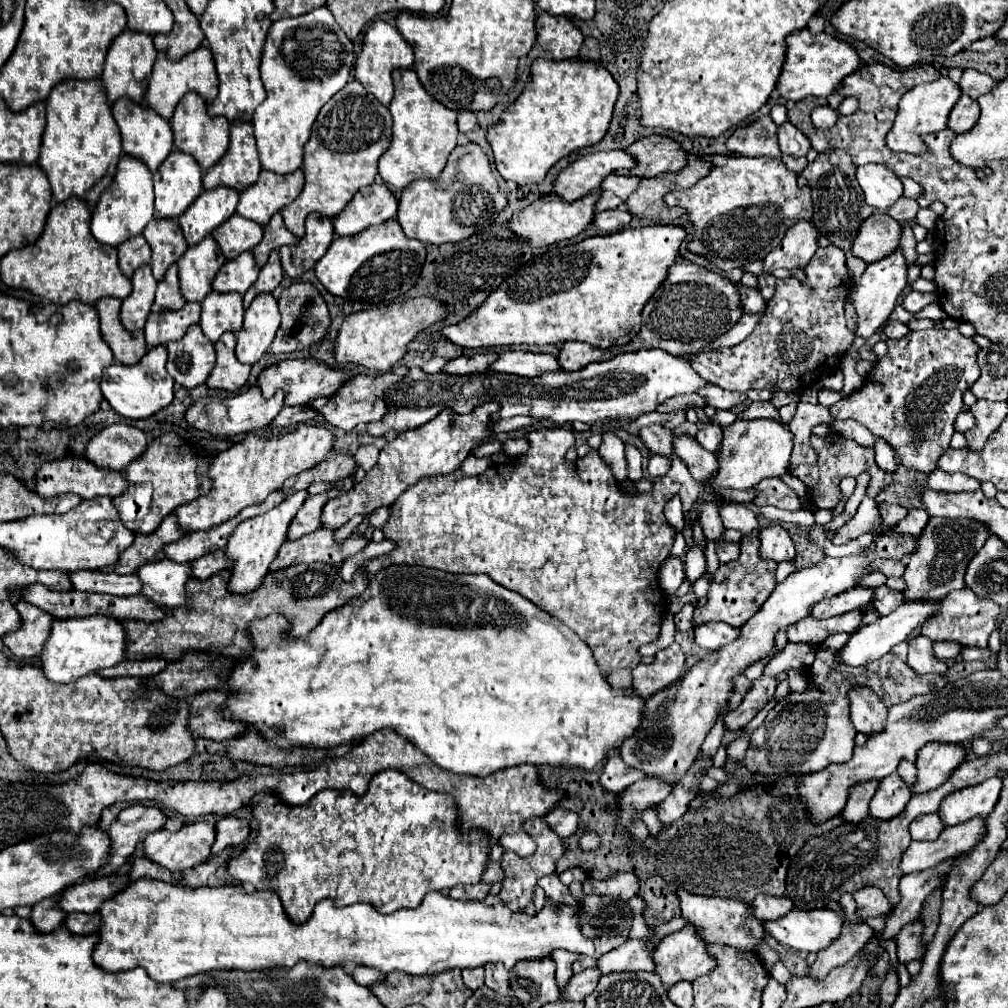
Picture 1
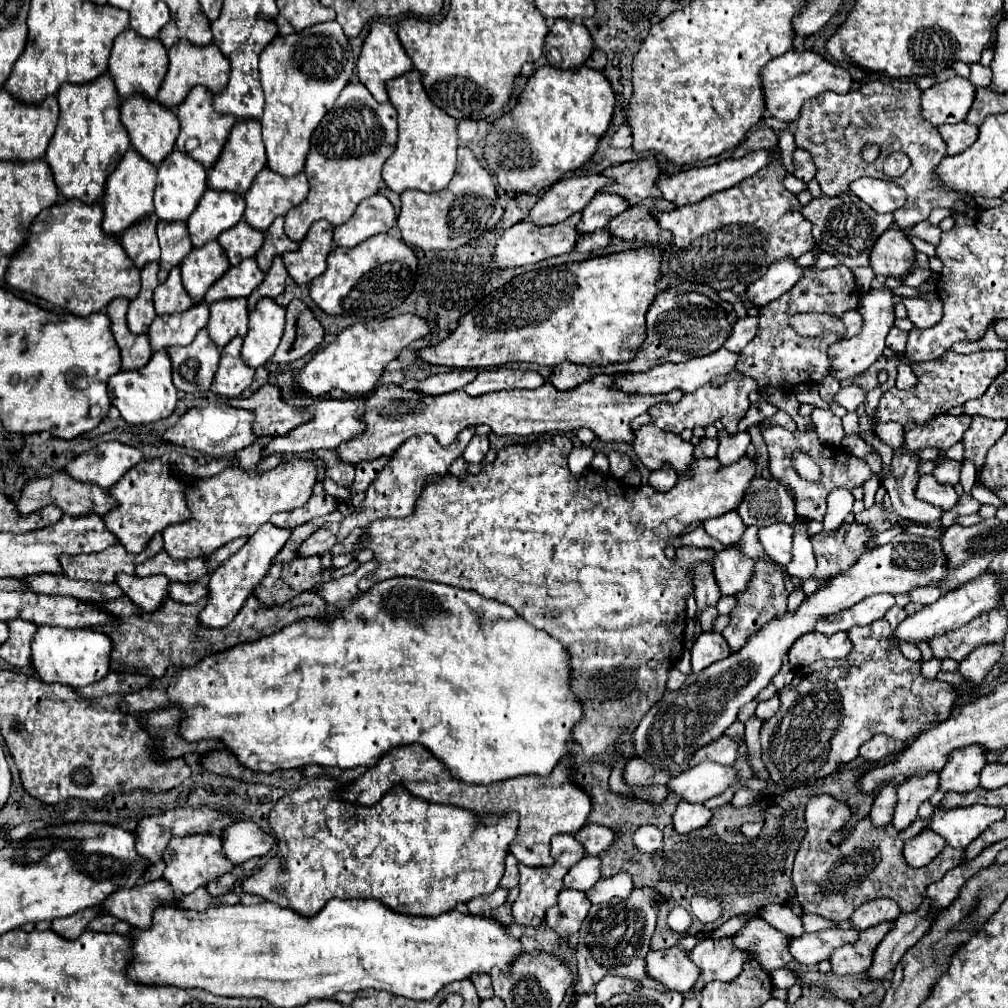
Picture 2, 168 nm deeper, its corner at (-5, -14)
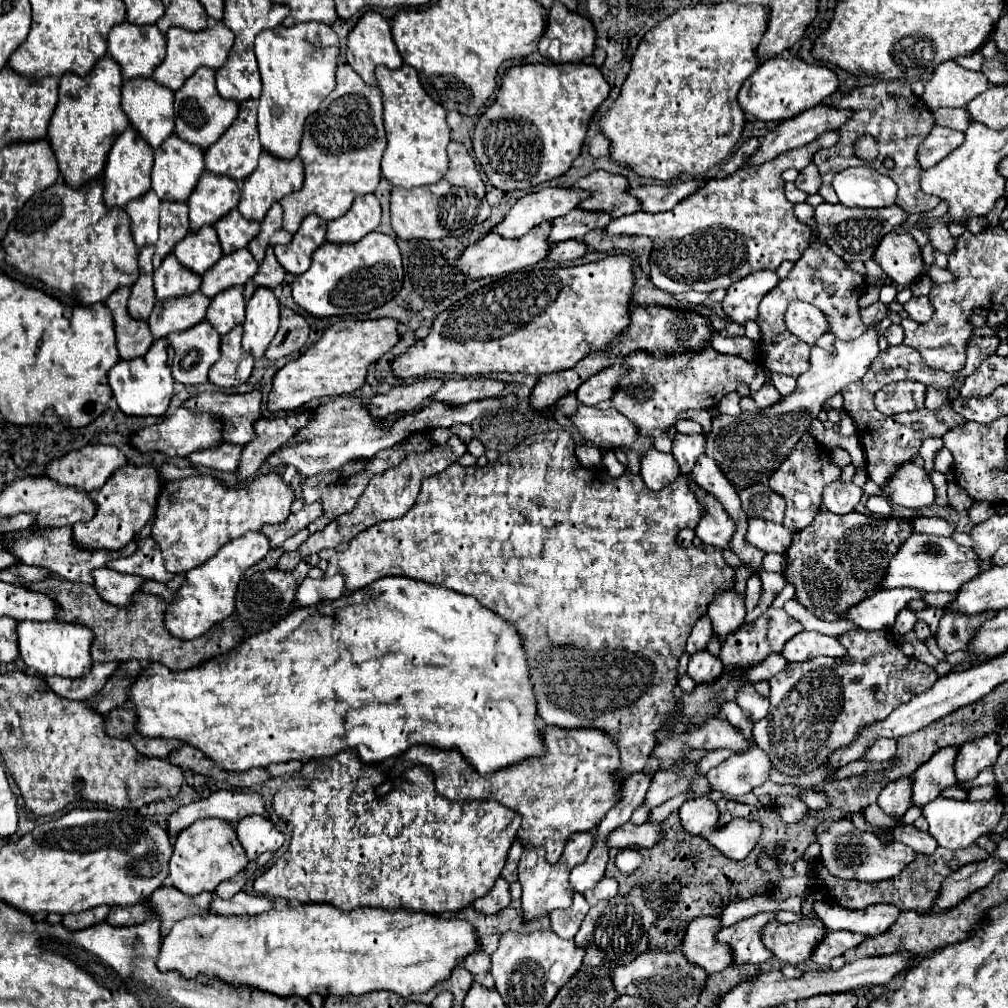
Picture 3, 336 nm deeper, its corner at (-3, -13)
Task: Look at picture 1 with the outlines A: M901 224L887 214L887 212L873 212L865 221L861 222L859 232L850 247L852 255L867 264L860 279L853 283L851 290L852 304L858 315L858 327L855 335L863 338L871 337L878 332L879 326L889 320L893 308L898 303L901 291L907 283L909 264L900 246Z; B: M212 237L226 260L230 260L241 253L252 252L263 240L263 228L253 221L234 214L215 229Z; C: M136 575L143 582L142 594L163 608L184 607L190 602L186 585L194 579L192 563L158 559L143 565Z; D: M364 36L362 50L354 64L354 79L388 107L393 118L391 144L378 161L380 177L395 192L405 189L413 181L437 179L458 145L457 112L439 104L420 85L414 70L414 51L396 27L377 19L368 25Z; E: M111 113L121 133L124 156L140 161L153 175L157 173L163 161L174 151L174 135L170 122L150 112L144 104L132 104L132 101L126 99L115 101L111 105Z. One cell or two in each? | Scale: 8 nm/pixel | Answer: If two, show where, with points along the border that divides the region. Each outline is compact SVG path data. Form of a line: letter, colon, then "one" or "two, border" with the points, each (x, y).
A: two, border (899, 247), (883, 258), (867, 264)
B: one
C: one
D: two, border (413, 68), (398, 68), (391, 75), (393, 96), (388, 105), (389, 107)
E: one

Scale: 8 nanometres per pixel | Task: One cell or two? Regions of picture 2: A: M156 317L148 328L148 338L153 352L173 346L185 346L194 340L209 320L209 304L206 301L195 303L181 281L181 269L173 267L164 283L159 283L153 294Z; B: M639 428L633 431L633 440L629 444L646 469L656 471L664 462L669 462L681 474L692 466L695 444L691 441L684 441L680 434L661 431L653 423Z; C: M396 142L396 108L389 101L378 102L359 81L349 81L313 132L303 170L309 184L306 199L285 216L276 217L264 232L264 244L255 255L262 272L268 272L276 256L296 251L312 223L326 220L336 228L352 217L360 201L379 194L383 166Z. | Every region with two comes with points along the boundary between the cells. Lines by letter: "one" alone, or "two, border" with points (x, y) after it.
A: two, border (195, 303), (180, 312), (157, 314)
B: one
C: two, border (285, 216), (283, 231), (298, 243)

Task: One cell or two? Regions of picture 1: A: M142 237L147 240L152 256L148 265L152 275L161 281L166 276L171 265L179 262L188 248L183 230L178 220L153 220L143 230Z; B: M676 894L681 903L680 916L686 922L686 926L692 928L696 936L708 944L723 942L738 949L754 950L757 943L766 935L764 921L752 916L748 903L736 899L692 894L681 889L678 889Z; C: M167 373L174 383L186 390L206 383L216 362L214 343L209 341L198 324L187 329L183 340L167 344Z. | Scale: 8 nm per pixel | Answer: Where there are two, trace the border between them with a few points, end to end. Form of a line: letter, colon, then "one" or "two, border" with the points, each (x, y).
A: one
B: one
C: one

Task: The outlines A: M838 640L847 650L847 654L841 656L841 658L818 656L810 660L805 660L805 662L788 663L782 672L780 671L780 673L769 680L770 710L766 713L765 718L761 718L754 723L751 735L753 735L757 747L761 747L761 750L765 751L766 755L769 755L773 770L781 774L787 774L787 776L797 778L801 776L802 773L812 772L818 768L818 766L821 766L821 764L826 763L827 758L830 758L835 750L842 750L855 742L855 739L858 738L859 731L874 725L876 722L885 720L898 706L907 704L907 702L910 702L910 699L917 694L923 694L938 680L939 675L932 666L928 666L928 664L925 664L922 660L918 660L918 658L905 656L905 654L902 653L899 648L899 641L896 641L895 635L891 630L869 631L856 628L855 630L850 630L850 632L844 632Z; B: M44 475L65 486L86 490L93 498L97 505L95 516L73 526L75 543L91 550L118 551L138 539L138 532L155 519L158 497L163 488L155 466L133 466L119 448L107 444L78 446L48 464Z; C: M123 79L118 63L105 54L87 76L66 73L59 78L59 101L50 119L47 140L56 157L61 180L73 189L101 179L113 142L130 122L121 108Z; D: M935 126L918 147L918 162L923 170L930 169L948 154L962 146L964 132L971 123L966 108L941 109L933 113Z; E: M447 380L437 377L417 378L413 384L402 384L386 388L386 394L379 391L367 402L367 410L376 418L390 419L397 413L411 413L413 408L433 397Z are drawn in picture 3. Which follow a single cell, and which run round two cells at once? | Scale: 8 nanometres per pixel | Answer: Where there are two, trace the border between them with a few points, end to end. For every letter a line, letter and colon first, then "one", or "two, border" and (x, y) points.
A: one
B: two, border (128, 462), (126, 465), (119, 467), (98, 489), (89, 493)
C: one
D: two, border (935, 125), (946, 125), (963, 132)
E: one

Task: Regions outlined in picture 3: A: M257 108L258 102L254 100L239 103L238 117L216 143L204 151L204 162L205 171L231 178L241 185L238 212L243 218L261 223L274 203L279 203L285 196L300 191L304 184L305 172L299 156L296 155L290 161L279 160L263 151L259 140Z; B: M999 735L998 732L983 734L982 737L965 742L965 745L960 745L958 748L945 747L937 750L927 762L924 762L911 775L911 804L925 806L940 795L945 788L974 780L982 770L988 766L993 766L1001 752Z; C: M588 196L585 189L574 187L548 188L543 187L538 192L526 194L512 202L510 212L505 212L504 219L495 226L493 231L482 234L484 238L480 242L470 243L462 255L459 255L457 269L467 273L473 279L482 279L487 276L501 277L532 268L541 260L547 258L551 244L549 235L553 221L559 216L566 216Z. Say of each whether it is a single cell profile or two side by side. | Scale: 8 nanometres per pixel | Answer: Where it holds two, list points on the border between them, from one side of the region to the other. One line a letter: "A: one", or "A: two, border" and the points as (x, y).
A: two, border (262, 150), (256, 167), (240, 184)
B: two, border (958, 748), (953, 761), (953, 772), (958, 783)
C: two, border (552, 221), (542, 221), (519, 237), (503, 237), (499, 233), (492, 231)

